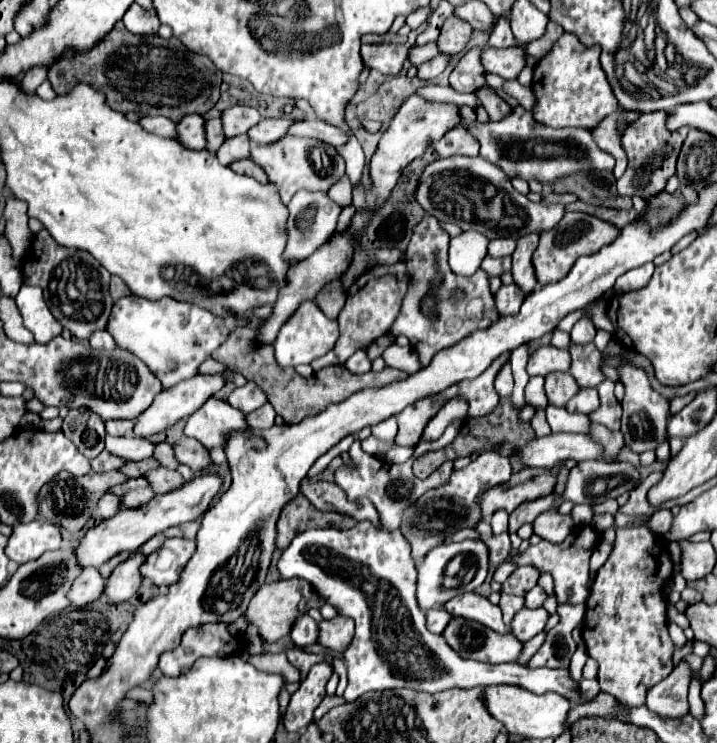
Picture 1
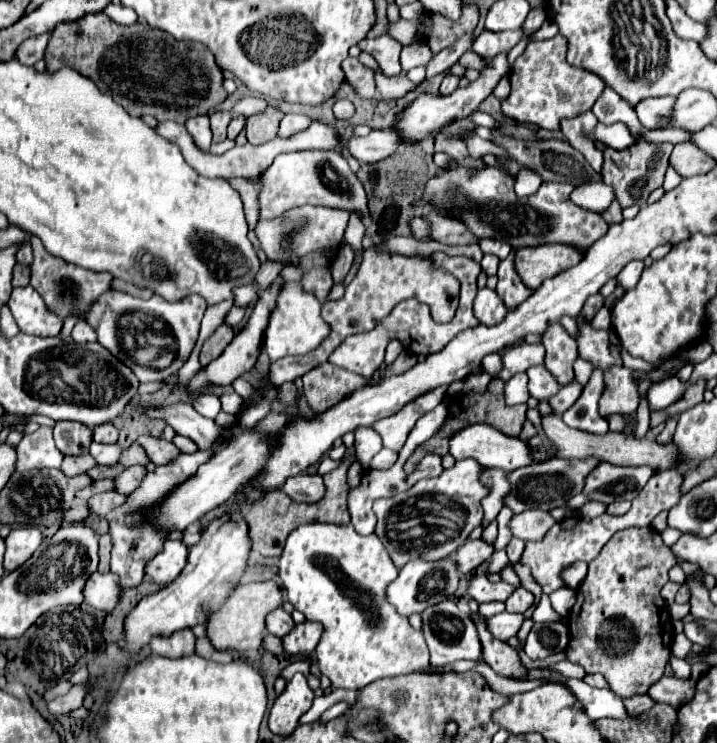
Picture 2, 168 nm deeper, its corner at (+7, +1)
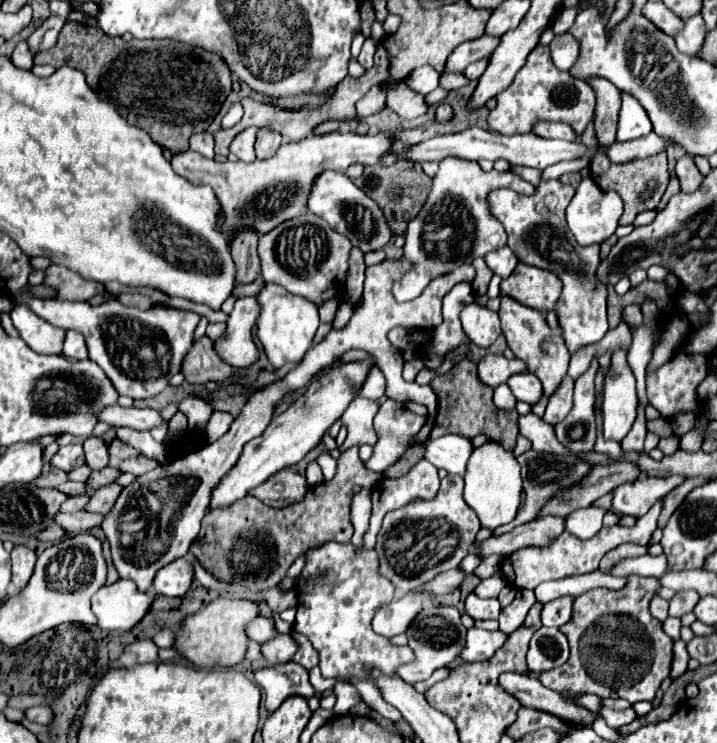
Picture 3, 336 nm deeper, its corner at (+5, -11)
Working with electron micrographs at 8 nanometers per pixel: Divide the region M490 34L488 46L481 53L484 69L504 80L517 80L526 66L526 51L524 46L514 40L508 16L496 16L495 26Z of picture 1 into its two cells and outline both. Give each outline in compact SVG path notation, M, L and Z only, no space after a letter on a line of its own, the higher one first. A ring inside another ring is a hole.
M496 16L495 26L490 34L488 46L503 48L519 45L518 41L514 40L508 16Z
M524 46L491 47L482 49L481 62L489 73L499 75L504 80L517 80L519 73L526 66Z

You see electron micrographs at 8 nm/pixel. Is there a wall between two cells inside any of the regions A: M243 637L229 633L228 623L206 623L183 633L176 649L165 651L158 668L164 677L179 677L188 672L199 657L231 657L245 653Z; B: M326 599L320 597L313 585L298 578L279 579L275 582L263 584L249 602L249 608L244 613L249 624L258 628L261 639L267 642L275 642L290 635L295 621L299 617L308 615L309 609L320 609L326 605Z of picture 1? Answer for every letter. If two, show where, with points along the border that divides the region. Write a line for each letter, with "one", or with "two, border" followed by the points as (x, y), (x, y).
A: one
B: one

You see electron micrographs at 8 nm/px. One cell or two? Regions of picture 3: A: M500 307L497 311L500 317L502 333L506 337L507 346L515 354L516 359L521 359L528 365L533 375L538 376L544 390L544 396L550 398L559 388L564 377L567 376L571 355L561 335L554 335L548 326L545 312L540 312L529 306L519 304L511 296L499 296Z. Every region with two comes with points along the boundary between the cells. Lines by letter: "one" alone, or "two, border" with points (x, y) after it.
A: one

